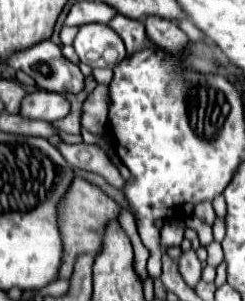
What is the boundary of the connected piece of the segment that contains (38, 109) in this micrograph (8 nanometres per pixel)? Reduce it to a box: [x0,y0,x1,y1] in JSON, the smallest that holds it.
[18,91,70,121]

